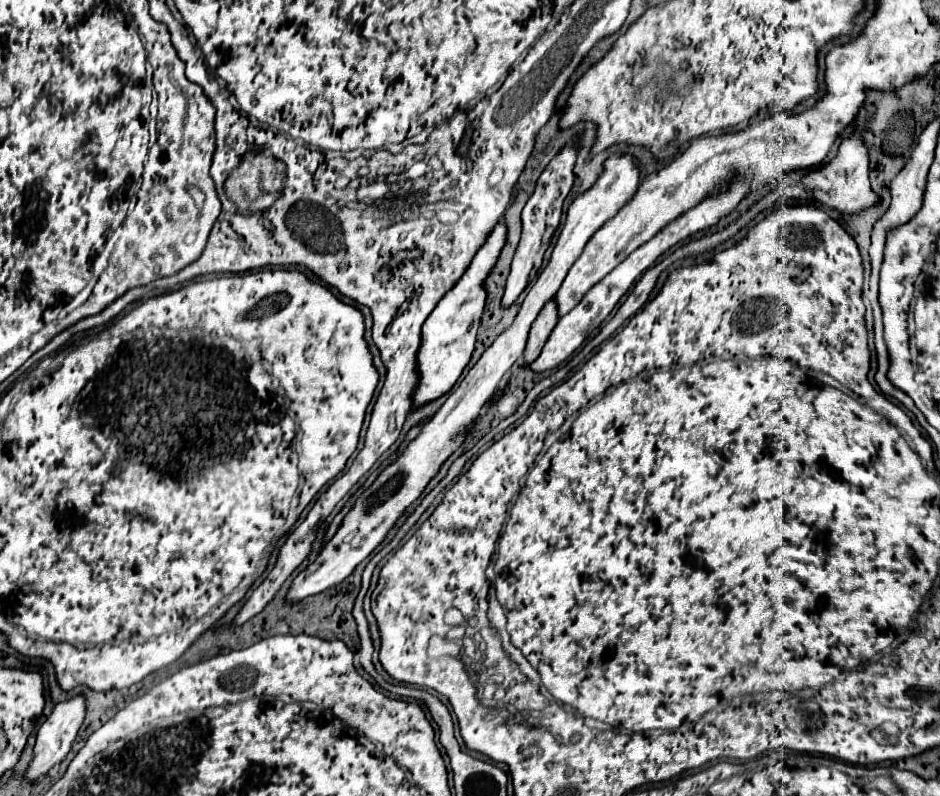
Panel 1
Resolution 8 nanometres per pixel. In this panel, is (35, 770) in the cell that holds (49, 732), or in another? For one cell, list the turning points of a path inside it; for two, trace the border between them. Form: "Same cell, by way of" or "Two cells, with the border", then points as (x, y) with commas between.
Same cell, by way of (47, 751)

